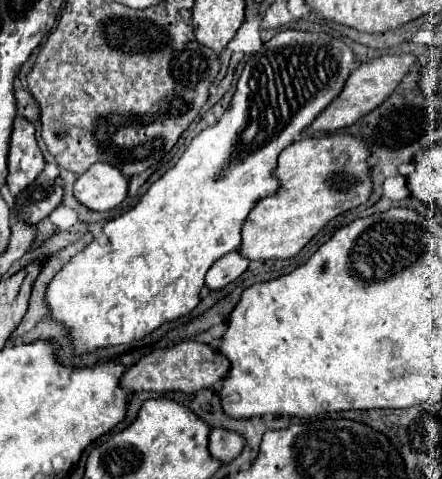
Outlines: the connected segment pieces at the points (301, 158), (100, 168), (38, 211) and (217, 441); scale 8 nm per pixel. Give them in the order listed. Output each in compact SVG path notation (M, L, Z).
M326 135L326 137L308 137L288 145L276 163L274 177L280 181L280 187L274 195L262 197L248 213L242 225L242 243L238 253L250 261L270 261L270 259L290 259L294 257L330 219L338 213L354 209L368 201L372 191L370 167L366 163L368 147L348 139L348 135Z
M94 163L74 183L74 197L92 211L108 211L126 199L128 179L108 163Z
M36 179L20 195L16 195L10 213L20 221L24 219L28 225L36 225L60 205L60 199L62 187L58 181L52 183L48 179Z
M212 429L210 431L210 455L218 459L220 463L230 463L242 453L244 447L244 437L238 433L232 433L228 429Z

